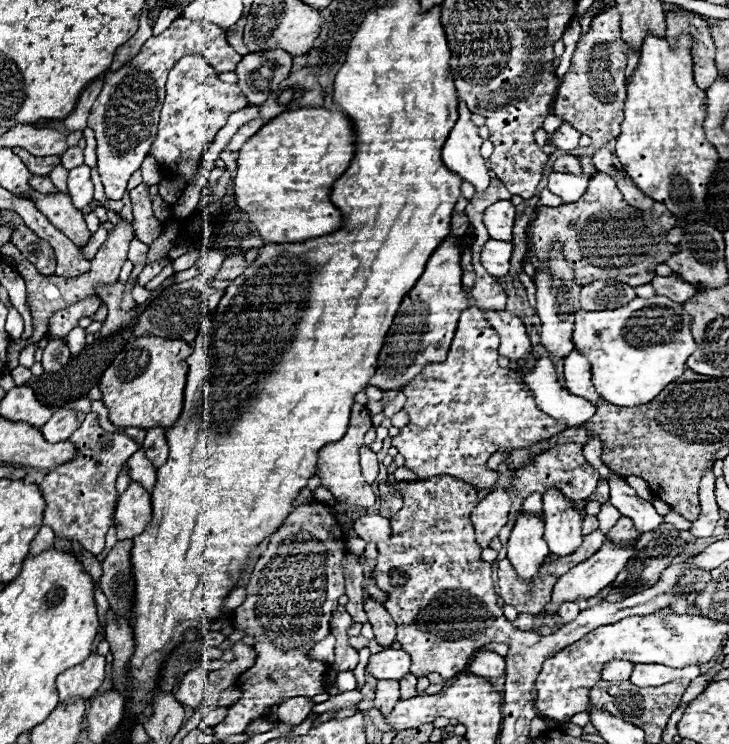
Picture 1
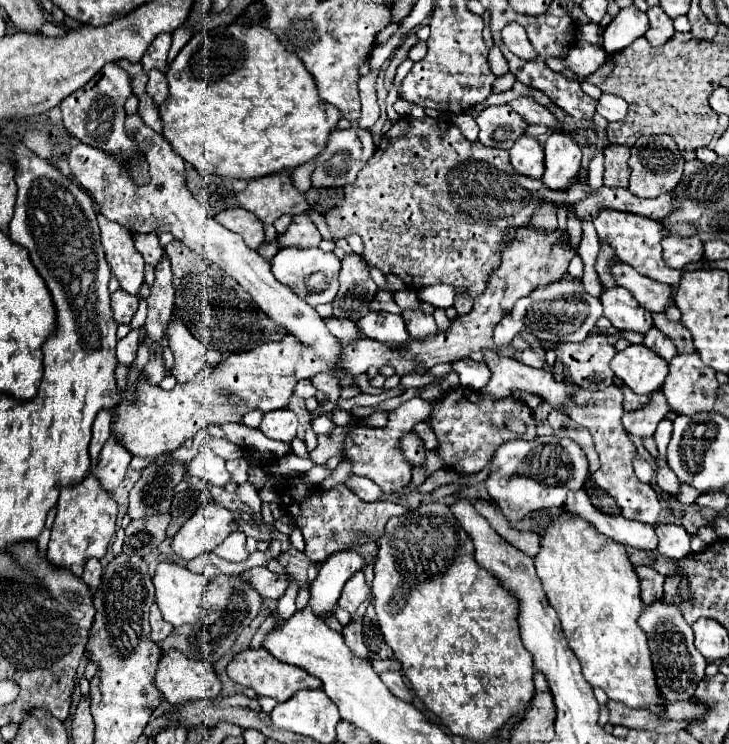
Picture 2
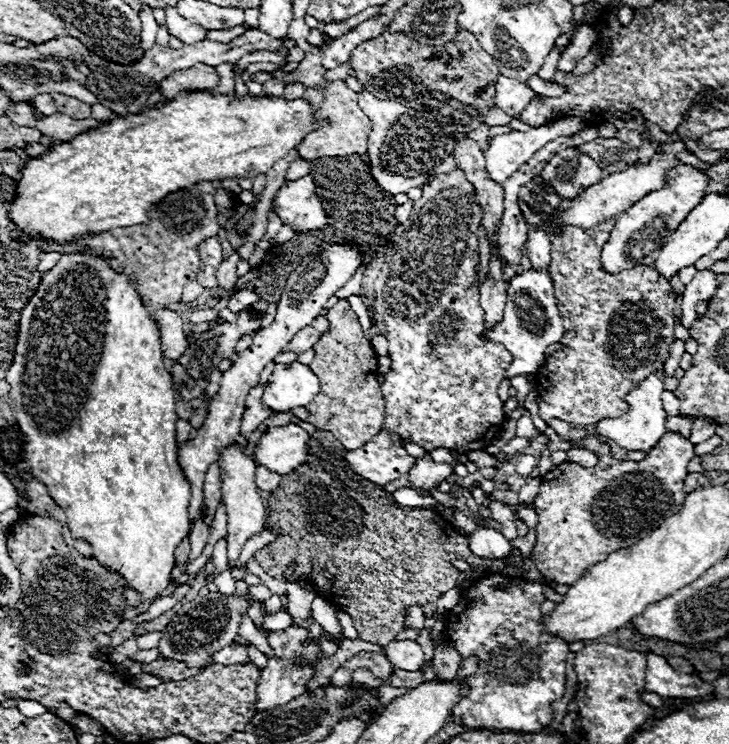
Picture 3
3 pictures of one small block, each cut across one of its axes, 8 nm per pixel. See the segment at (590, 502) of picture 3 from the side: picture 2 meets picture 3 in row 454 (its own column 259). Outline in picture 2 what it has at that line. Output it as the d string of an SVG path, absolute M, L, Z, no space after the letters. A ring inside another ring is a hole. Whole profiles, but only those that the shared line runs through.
M258 648L258 650L242 650L238 652L232 662L226 666L226 674L242 684L242 686L248 686L248 688L254 688L260 696L270 696L278 702L286 702L290 700L298 690L304 690L304 688L320 688L322 682L302 670L298 670L298 666L290 666L290 664L282 664L278 662L272 654L268 654L266 648Z

